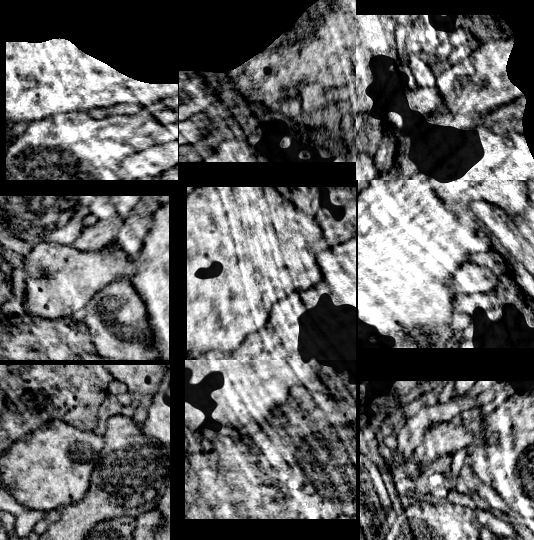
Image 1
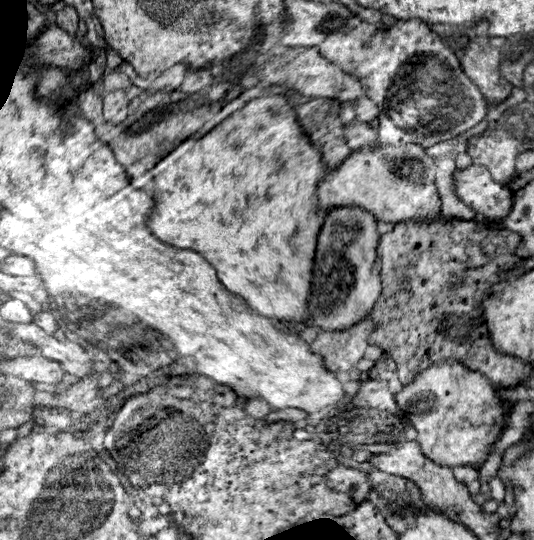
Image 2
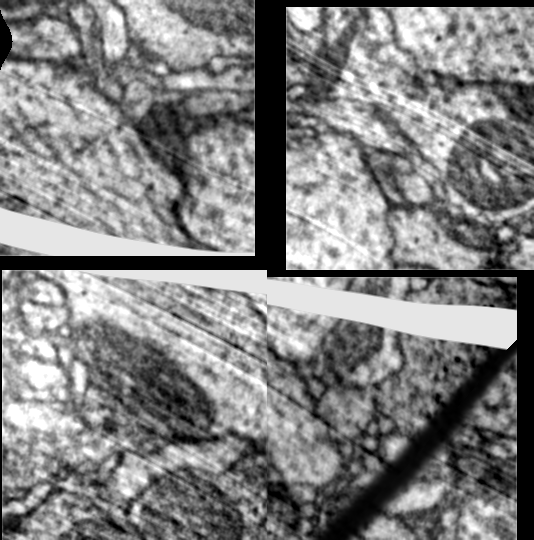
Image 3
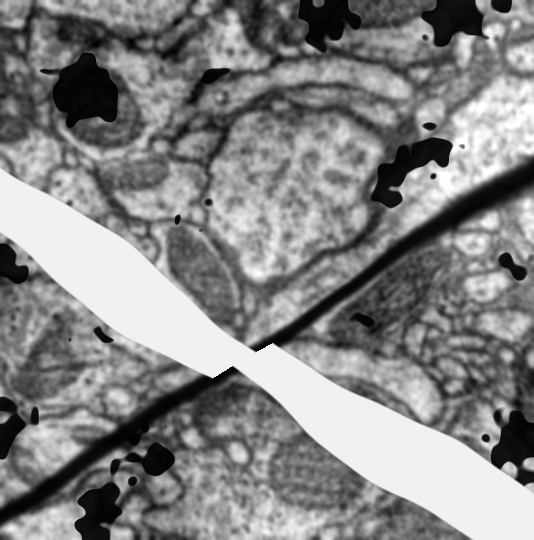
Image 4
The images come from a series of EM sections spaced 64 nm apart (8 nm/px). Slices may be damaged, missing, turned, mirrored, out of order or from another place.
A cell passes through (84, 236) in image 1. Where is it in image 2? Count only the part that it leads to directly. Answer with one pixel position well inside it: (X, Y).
(358, 134)

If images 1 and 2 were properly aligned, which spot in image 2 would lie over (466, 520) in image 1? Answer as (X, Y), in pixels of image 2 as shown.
(21, 450)

